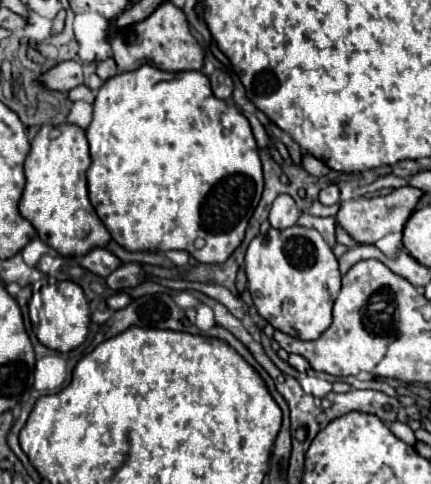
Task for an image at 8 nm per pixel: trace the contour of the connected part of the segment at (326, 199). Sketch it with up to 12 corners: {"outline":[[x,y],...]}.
{"outline":[[331,183],[319,191],[323,205],[339,203],[339,187]]}

